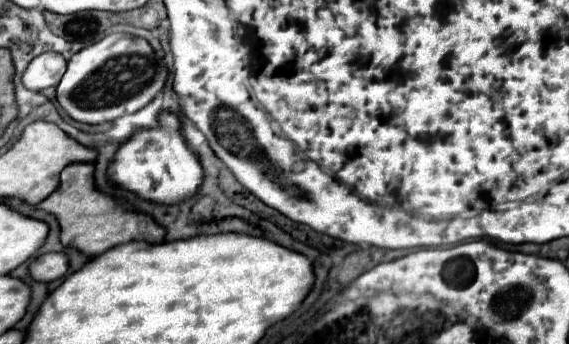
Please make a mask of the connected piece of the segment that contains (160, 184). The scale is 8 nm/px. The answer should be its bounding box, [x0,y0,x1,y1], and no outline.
[107,113,203,205]

